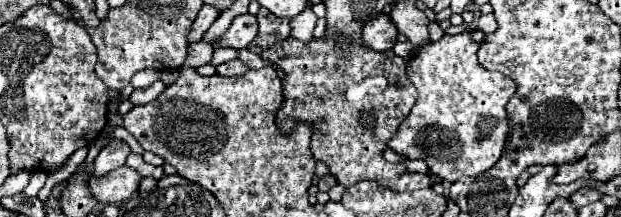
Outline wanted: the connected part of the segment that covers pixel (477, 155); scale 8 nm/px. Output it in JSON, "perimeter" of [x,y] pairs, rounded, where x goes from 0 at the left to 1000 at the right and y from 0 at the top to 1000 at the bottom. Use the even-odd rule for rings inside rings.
{"perimeter":[[[752,138],[671,230],[668,267],[659,276],[655,341],[675,442],[659,544],[626,654],[626,682],[643,710],[684,737],[694,793],[720,839],[787,783],[804,737],[816,645],[813,479],[826,442],[829,387],[816,350],[775,313],[768,221],[771,203],[758,184]]]}

